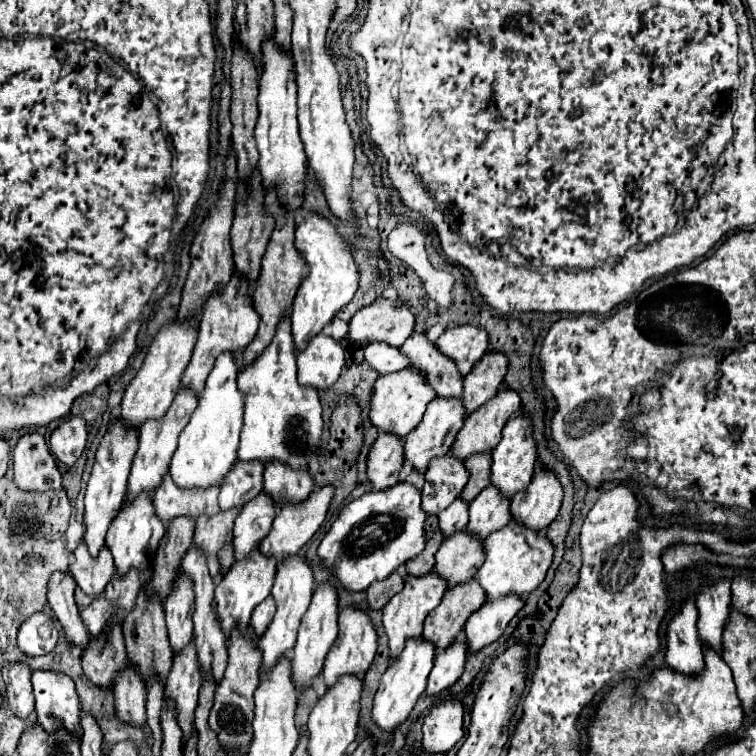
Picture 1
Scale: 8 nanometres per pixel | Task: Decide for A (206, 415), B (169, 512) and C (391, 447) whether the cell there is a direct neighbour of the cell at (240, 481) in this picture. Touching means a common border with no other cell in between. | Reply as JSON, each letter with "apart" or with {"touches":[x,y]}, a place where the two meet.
{"A":{"touches":[227,471]},"B":{"touches":[218,496]},"C":"apart"}

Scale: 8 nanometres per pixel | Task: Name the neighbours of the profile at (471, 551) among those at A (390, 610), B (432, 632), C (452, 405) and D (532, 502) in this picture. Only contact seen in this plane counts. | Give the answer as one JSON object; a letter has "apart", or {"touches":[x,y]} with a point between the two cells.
{"A":{"touches":[442,577]},"B":{"touches":[462,583]},"C":"apart","D":"apart"}

